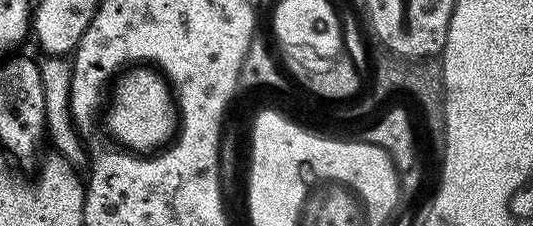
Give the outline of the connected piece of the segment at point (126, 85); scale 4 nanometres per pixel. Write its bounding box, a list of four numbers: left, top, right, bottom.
[104,64,178,152]

